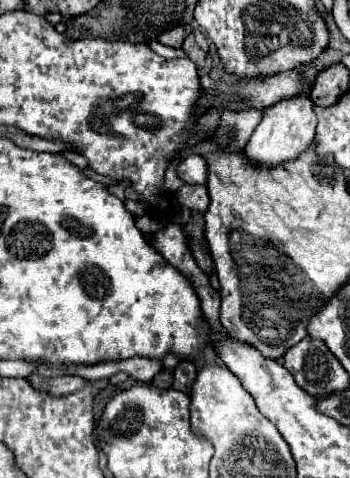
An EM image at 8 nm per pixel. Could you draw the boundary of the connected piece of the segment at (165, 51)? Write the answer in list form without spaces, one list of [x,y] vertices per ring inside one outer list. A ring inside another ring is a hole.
[[[156,39],[150,40],[149,46],[154,53],[166,59],[187,57],[181,48],[164,46],[160,44]]]

